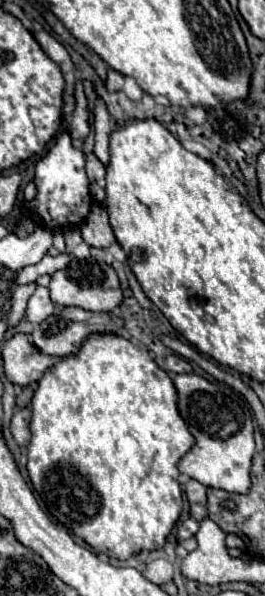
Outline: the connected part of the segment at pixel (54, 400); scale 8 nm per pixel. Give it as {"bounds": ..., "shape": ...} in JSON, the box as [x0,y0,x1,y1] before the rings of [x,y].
{"bounds":[27,333,195,559],"shape":[[[103,333],[89,335],[77,355],[63,357],[63,359],[59,359],[59,363],[55,363],[55,367],[47,369],[47,373],[39,381],[39,387],[37,387],[37,391],[33,395],[31,411],[33,411],[33,417],[31,417],[33,437],[31,437],[29,445],[27,445],[27,471],[29,471],[29,479],[31,479],[33,487],[35,487],[35,491],[43,499],[49,513],[61,525],[65,525],[69,531],[73,531],[77,537],[81,537],[87,545],[91,545],[97,553],[107,555],[107,557],[129,559],[131,555],[137,555],[143,549],[147,549],[147,551],[161,549],[165,545],[167,535],[171,533],[175,521],[179,519],[179,513],[181,513],[181,507],[183,507],[177,461],[193,447],[195,439],[189,433],[183,419],[179,417],[177,391],[175,391],[175,385],[173,385],[171,377],[167,375],[167,371],[157,367],[157,363],[151,359],[149,351],[145,347],[143,349],[137,347],[135,343],[131,343],[129,339],[119,337],[119,335],[103,335]]]}

